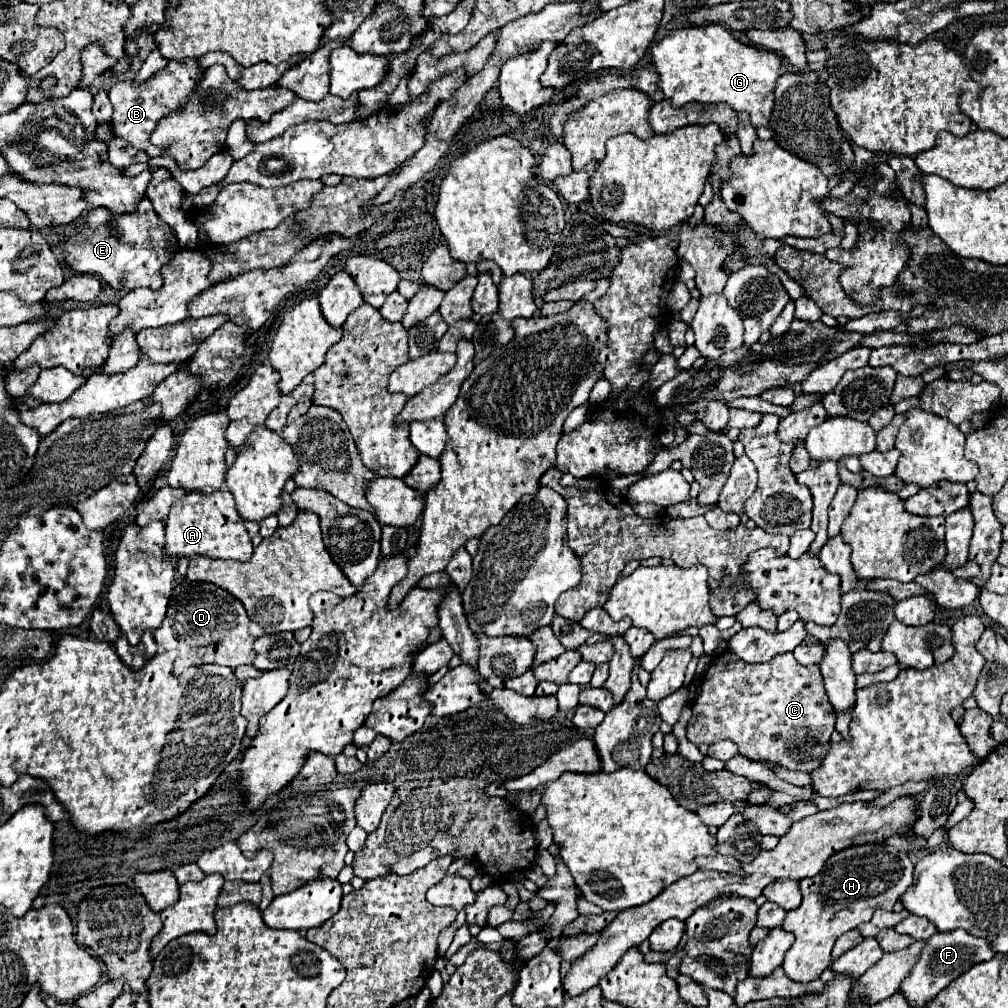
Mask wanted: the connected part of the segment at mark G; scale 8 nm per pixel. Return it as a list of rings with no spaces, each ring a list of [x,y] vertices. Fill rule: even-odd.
[[[719,24],[673,30],[651,48],[651,54],[653,66],[661,76],[659,88],[673,106],[685,106],[689,102],[725,102],[737,112],[749,112],[755,128],[769,126],[775,100],[773,90],[783,64],[781,56],[741,44]]]

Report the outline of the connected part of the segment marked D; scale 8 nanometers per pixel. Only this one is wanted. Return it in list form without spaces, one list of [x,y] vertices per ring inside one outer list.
[[[179,582],[173,590],[167,616],[161,628],[153,632],[153,636],[161,652],[179,652],[179,658],[175,662],[175,674],[185,672],[191,666],[203,664],[219,664],[235,670],[237,666],[253,664],[255,660],[255,638],[249,634],[249,616],[243,604],[223,588],[207,582]]]

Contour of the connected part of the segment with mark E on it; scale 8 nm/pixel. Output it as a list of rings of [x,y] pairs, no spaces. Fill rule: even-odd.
[[[149,198],[139,202],[137,210],[131,214],[115,216],[107,210],[93,210],[85,216],[85,224],[79,238],[69,238],[59,246],[67,254],[67,264],[83,274],[93,274],[105,280],[111,288],[151,288],[159,290],[163,286],[161,268],[167,266],[179,252],[177,238],[165,222],[157,216]]]

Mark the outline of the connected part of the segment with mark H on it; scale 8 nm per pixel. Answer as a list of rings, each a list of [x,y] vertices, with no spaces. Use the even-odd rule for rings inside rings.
[[[865,844],[851,846],[835,852],[829,858],[829,866],[815,878],[801,880],[803,902],[797,910],[787,912],[783,930],[795,934],[793,946],[785,954],[783,970],[793,982],[811,982],[821,976],[825,968],[831,966],[831,950],[835,940],[869,922],[869,900],[893,900],[893,894],[901,894],[901,886],[891,876],[879,874],[903,874],[903,892],[913,884],[913,862],[907,852],[899,852],[885,844]]]

